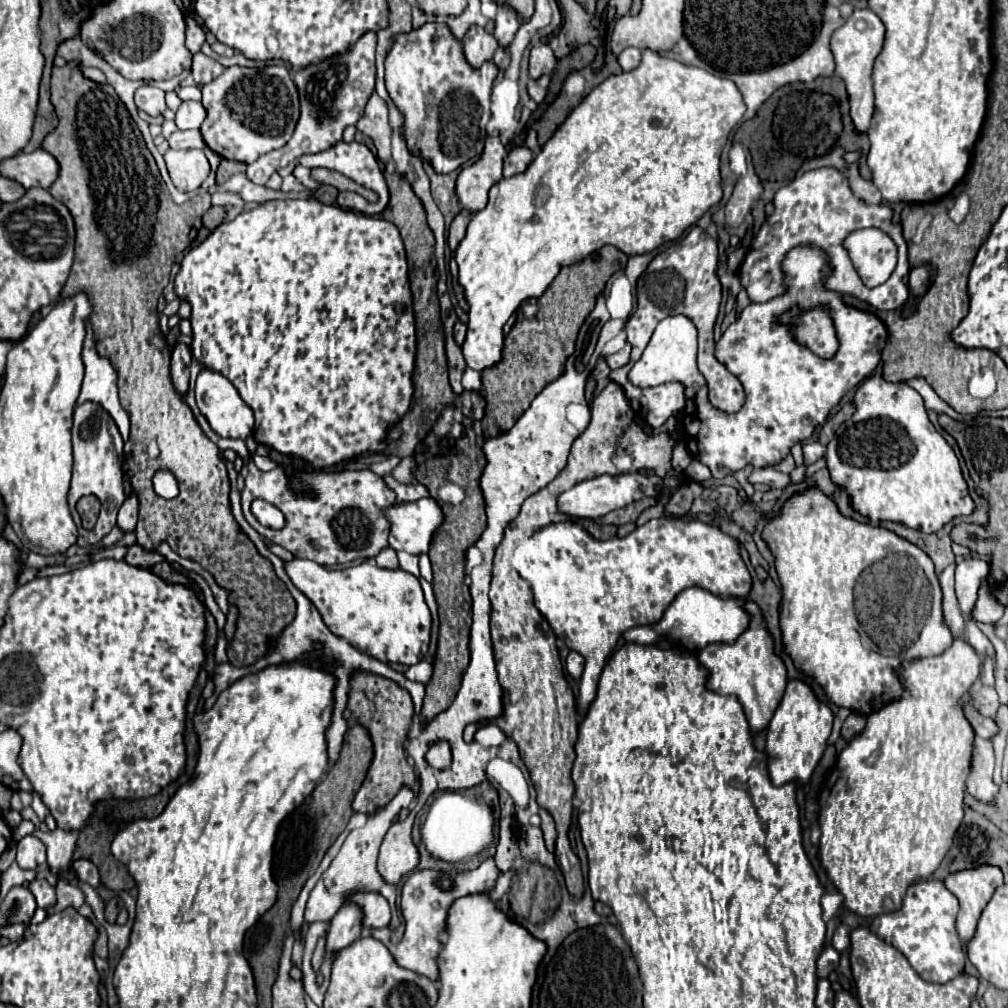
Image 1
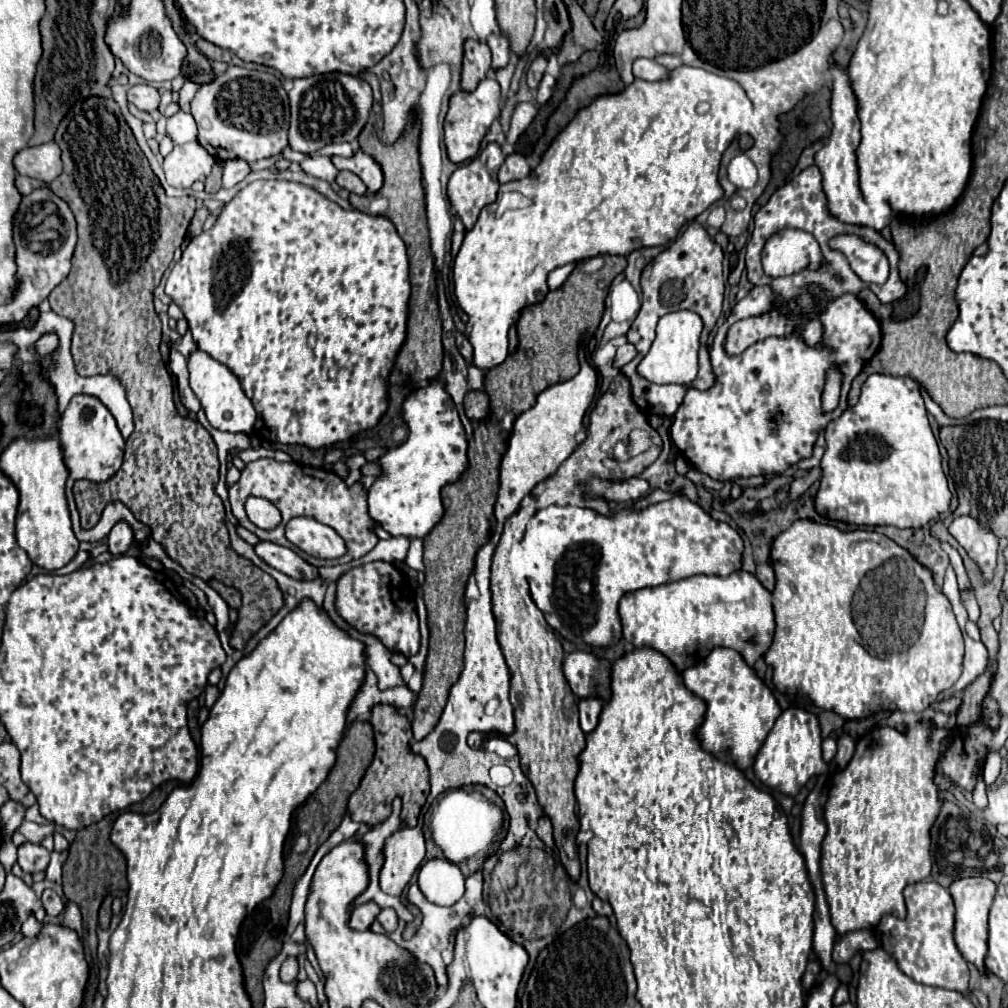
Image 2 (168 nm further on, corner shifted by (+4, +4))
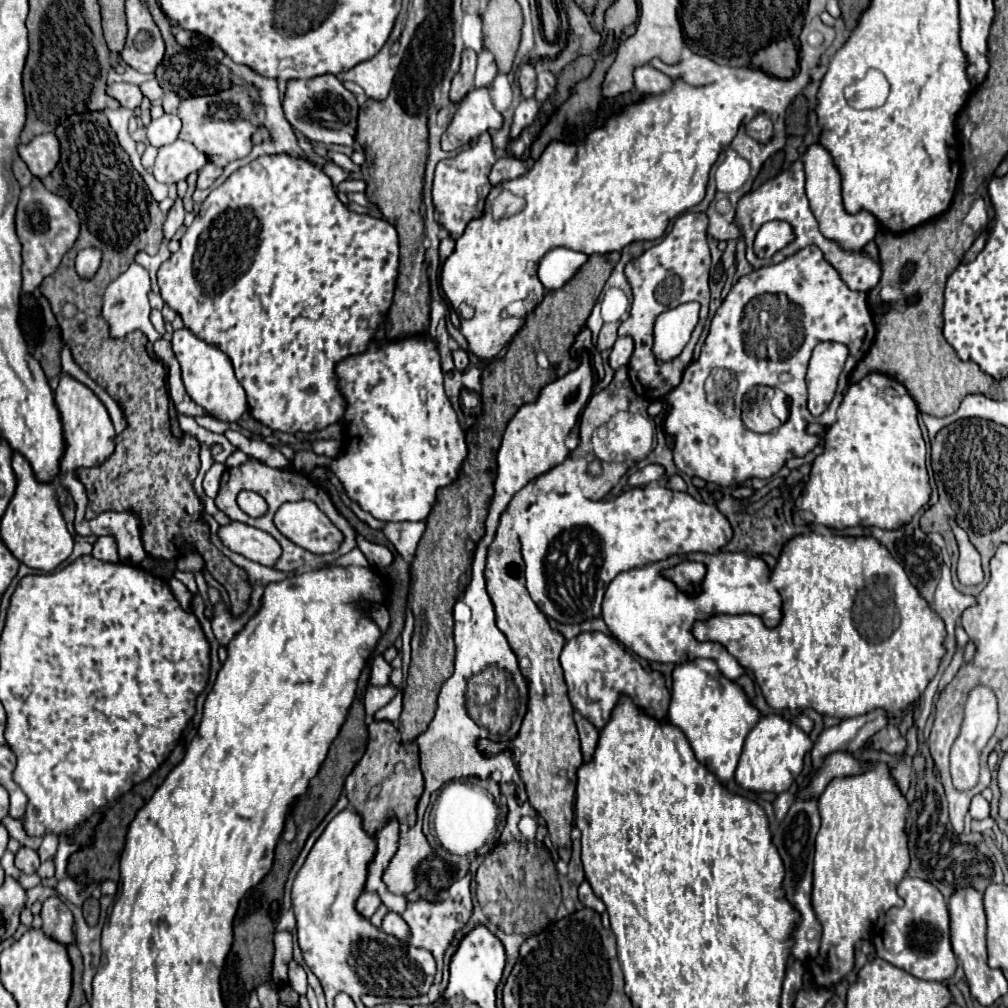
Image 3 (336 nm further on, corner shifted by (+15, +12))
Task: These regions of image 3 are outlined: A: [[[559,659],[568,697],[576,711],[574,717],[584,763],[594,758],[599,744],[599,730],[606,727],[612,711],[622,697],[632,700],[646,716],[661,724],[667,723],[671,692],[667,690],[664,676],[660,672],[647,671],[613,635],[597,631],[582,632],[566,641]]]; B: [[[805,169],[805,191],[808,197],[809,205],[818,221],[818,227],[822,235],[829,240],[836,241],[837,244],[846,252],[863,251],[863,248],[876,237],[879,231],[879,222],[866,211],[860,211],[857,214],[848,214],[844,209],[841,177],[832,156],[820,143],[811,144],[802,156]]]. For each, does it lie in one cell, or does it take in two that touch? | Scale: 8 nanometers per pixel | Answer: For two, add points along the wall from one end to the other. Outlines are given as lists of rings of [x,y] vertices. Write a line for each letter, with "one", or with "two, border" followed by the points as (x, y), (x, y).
A: two, border (576, 714), (578, 713), (585, 717), (598, 730)
B: one

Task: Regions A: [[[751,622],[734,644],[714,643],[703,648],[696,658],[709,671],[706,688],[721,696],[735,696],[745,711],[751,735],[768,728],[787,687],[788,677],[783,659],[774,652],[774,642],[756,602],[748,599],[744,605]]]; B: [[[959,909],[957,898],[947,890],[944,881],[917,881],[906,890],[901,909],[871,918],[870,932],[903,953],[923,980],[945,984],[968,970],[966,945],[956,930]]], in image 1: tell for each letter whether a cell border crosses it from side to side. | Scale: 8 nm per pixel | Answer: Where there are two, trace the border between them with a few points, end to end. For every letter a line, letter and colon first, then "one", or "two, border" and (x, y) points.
A: one
B: one

